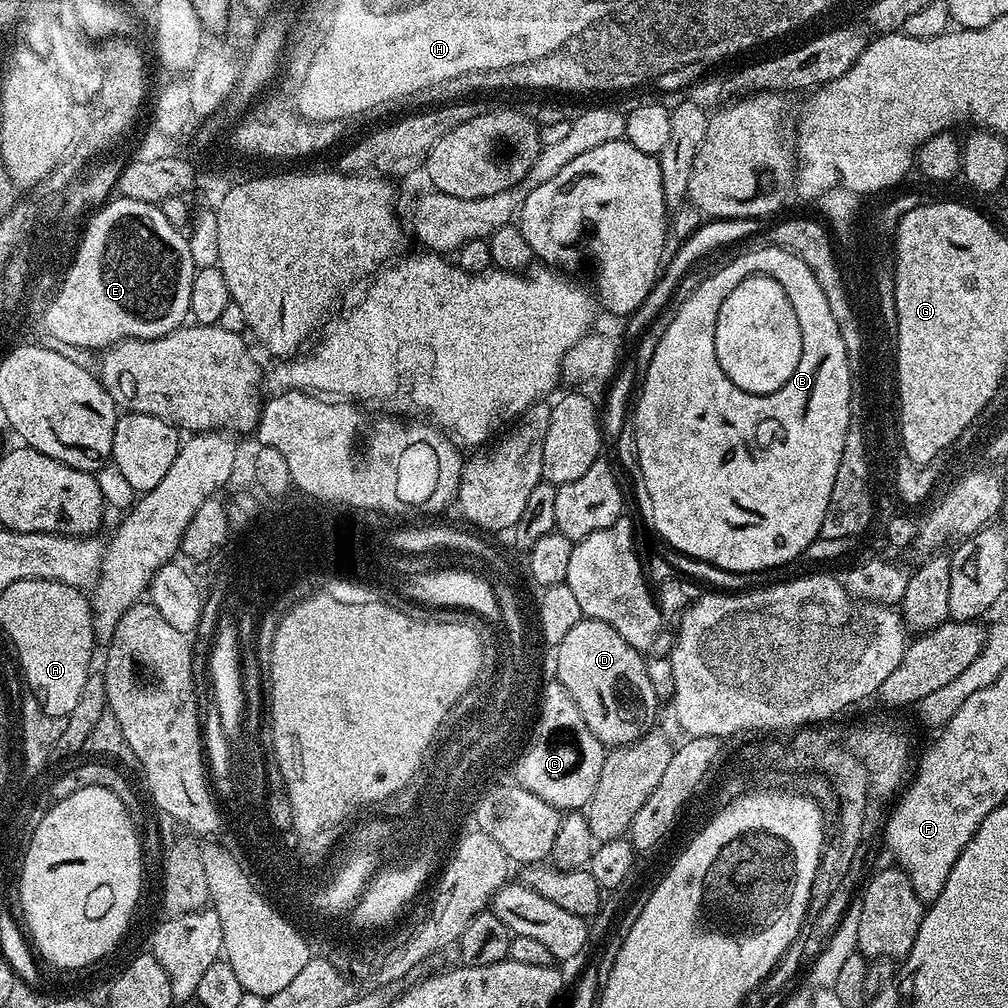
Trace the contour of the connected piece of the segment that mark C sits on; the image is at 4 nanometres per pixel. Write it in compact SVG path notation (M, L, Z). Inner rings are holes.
M558 682L544 685L548 698L541 710L544 722L538 743L520 766L519 781L523 788L538 794L546 802L561 810L580 810L588 803L598 786L606 755L605 745L586 726L574 698Z

